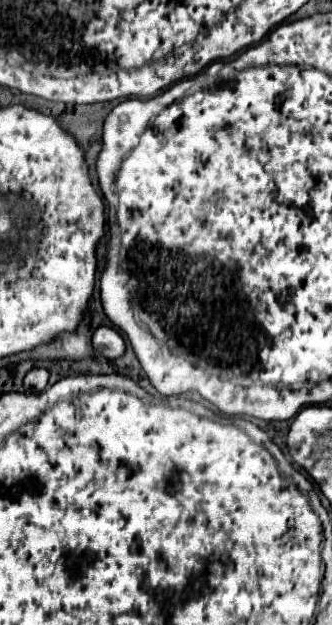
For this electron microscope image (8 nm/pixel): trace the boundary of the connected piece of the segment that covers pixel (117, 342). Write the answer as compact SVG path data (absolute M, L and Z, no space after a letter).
M99 327L93 333L91 345L93 345L95 351L99 351L107 359L117 359L117 357L121 357L125 353L125 341L111 327Z

